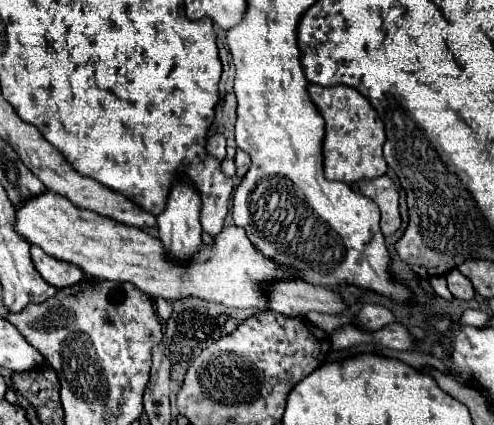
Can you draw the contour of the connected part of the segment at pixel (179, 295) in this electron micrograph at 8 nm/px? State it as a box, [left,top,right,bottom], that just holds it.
[16,191,296,311]

